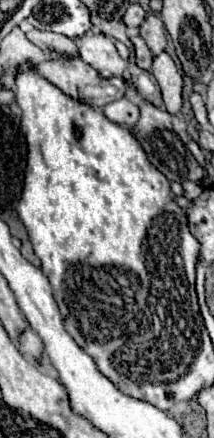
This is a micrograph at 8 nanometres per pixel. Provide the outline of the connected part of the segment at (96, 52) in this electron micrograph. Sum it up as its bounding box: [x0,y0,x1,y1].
[80,30,126,76]

